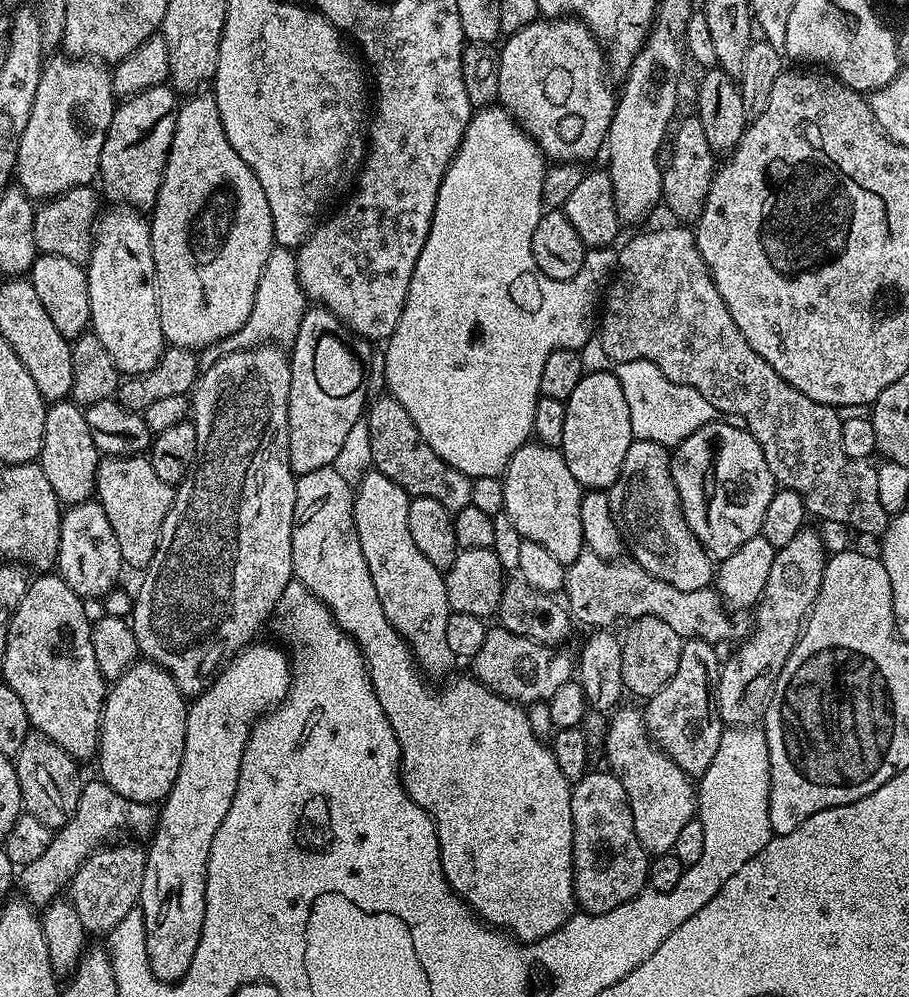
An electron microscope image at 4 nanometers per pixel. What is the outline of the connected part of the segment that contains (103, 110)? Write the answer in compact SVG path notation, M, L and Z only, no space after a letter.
M52 54L44 60L38 78L38 94L34 94L34 106L30 106L30 118L26 130L22 130L14 169L15 179L26 195L33 201L43 202L74 187L91 185L99 177L102 142L106 142L117 103L111 71L101 61L67 54Z

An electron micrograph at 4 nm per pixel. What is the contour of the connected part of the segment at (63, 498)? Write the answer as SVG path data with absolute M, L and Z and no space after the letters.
M66 399L49 403L47 409L42 450L38 457L42 474L46 474L61 505L71 506L93 499L96 490L96 471L102 454L94 446L94 438L90 438L90 426L86 426L84 408L72 403L71 399Z

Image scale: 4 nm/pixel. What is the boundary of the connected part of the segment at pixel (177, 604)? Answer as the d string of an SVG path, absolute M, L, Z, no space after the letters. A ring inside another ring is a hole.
M265 342L255 348L247 348L234 354L226 354L214 362L214 366L201 371L190 393L190 419L196 428L196 461L179 484L175 485L176 497L162 522L154 558L143 569L144 581L140 589L135 589L130 623L139 655L145 660L159 662L167 670L178 690L186 698L195 698L212 683L217 672L228 661L235 658L243 648L257 639L256 631L260 624L268 620L268 615L277 611L280 599L288 583L294 579L292 571L292 527L294 526L294 502L296 501L296 477L290 466L288 449L288 399L290 398L290 374L292 362L283 347Z

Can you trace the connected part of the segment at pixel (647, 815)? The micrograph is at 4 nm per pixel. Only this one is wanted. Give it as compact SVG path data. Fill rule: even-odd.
M617 707L607 721L608 733L604 735L602 752L608 755L607 767L626 790L638 842L645 852L660 856L672 850L682 826L697 815L698 788L693 777L687 776L657 744L653 744L644 725L643 711L639 707L624 707Z

